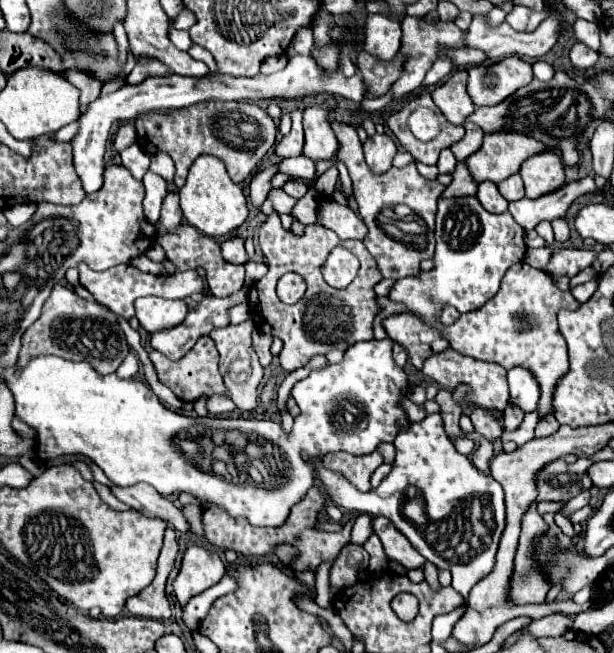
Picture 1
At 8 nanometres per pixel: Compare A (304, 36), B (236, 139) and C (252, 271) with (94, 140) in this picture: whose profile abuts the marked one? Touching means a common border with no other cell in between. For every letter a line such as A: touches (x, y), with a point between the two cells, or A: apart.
A: touches (298, 52)
B: touches (192, 104)
C: apart

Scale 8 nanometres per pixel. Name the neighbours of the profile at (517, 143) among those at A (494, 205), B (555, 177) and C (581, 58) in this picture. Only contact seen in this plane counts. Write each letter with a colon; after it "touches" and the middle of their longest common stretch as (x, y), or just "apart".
A: touches (488, 180)
B: touches (532, 156)
C: apart

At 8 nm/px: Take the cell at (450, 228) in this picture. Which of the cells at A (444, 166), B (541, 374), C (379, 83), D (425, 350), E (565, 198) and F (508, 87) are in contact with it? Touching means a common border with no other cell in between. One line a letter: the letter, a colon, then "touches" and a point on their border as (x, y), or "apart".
A: apart
B: touches (496, 292)
C: apart
D: touches (422, 320)
E: touches (516, 221)
F: apart

